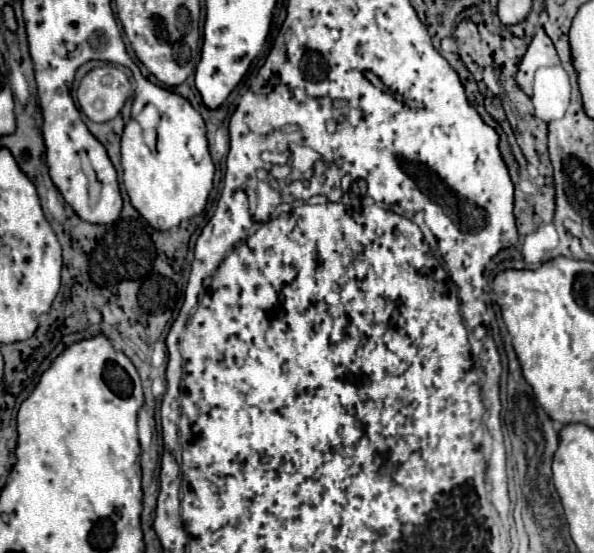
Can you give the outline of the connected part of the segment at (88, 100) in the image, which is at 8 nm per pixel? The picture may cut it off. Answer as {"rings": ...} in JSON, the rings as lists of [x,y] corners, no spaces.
{"rings":[[[115,66],[93,68],[79,84],[77,102],[81,112],[93,122],[113,120],[129,98],[129,80]]]}

